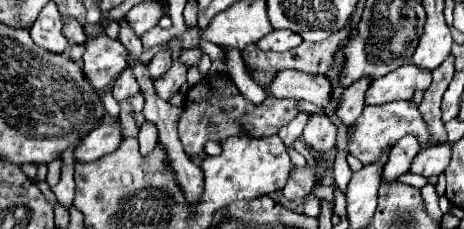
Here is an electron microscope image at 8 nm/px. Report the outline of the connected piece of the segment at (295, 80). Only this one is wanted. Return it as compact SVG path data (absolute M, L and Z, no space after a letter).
M282 71L270 85L274 97L288 97L298 101L310 101L318 107L332 99L332 83L322 75L308 75L302 71Z

